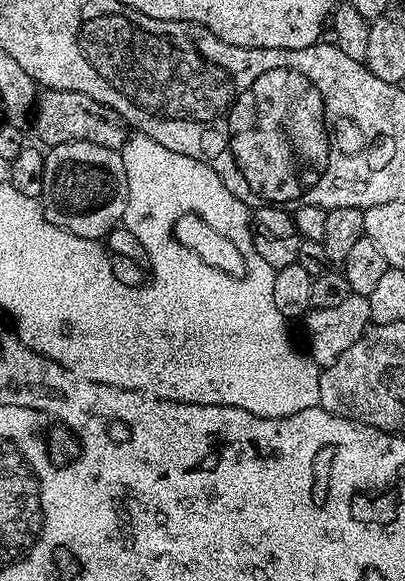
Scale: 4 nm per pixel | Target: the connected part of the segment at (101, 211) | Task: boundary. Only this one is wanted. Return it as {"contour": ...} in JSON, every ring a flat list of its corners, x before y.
{"contour":[[74,141,51,148,44,157,44,176,42,177,42,193,39,202,44,209,46,221,55,227,66,229,78,237,86,237,97,241,103,240,113,227,123,220,128,200,128,178,126,165,122,165,119,151,106,149,102,145,94,145,90,141]]}

